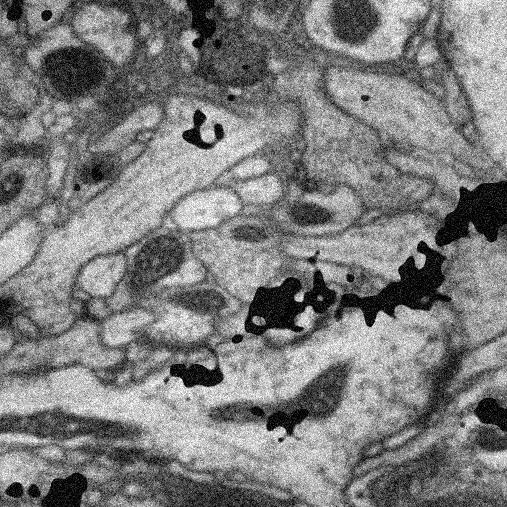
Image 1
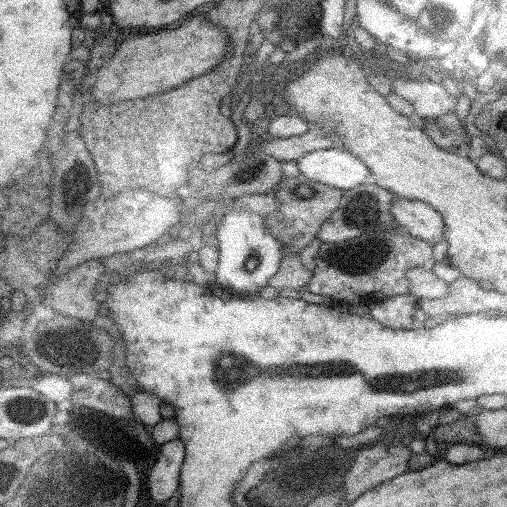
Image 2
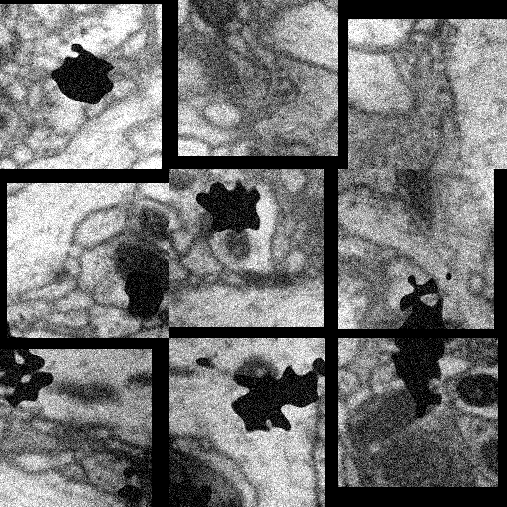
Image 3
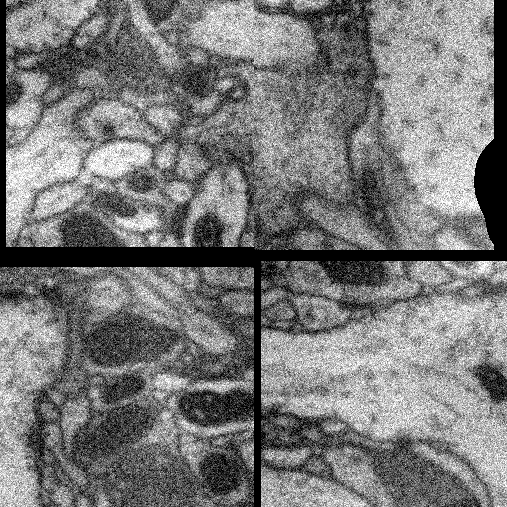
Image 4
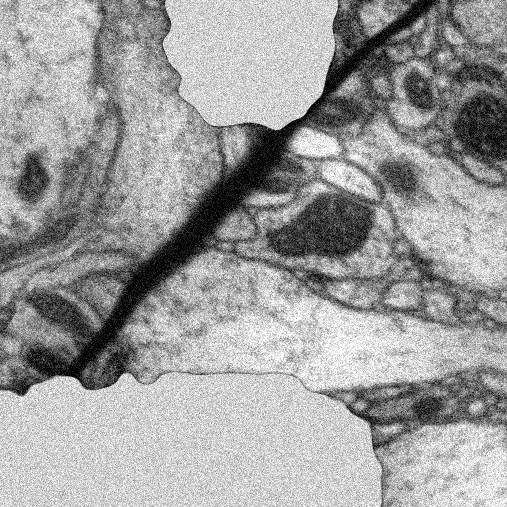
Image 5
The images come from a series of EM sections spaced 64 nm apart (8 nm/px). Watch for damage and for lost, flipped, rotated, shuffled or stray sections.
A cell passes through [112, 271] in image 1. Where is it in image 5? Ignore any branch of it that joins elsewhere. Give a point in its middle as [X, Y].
[339, 173]

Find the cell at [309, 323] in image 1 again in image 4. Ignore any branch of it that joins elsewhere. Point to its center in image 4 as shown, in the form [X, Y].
[212, 223]

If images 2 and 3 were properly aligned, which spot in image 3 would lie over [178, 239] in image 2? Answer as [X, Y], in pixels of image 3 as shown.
[314, 227]

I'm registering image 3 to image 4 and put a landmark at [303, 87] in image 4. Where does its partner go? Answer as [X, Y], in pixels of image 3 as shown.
[378, 122]

